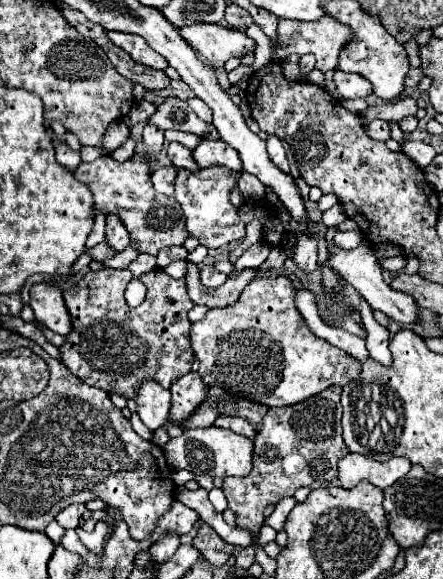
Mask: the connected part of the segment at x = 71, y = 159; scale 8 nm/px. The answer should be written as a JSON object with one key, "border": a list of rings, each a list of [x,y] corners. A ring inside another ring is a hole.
{"border":[[[53,136],[53,146],[55,146],[55,156],[57,156],[57,162],[61,164],[61,166],[65,166],[67,170],[75,170],[77,166],[79,166],[79,162],[81,162],[81,156],[79,156],[79,152],[75,152],[75,150],[71,150],[61,138],[57,138],[57,136]]]}

